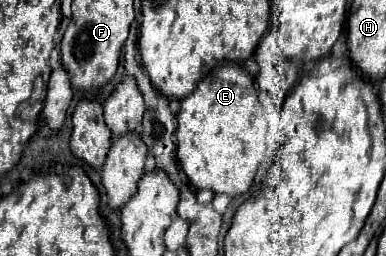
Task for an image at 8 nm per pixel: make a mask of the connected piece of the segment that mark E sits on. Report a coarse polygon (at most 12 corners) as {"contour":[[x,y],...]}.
{"contour":[[220,63],[180,103],[198,189],[244,195],[266,157],[254,77]]}

